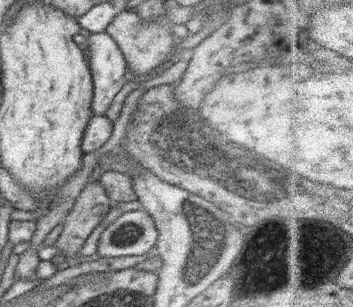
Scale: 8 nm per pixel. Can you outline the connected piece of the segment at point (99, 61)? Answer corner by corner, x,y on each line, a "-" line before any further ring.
106,31
85,33
88,42
88,66
92,71
93,100
90,106
96,116
104,116
114,96
126,84
127,62
116,41

